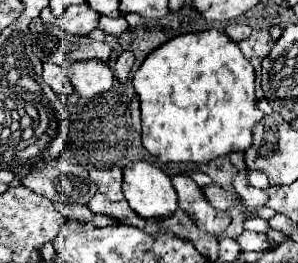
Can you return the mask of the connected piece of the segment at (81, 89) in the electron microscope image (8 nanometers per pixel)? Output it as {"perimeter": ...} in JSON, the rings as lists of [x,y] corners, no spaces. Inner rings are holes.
{"perimeter":[[[97,59],[83,61],[83,63],[77,61],[77,63],[69,65],[67,75],[69,75],[75,91],[83,99],[91,99],[97,93],[109,91],[113,87],[113,81],[115,81],[113,71],[105,63],[101,63]]]}

